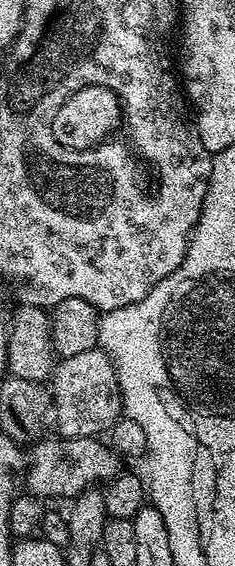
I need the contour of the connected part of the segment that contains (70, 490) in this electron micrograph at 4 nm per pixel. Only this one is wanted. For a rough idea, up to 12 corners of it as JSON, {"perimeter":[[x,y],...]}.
{"perimeter":[[43,438],[29,448],[25,490],[73,501],[118,478],[101,438]]}

